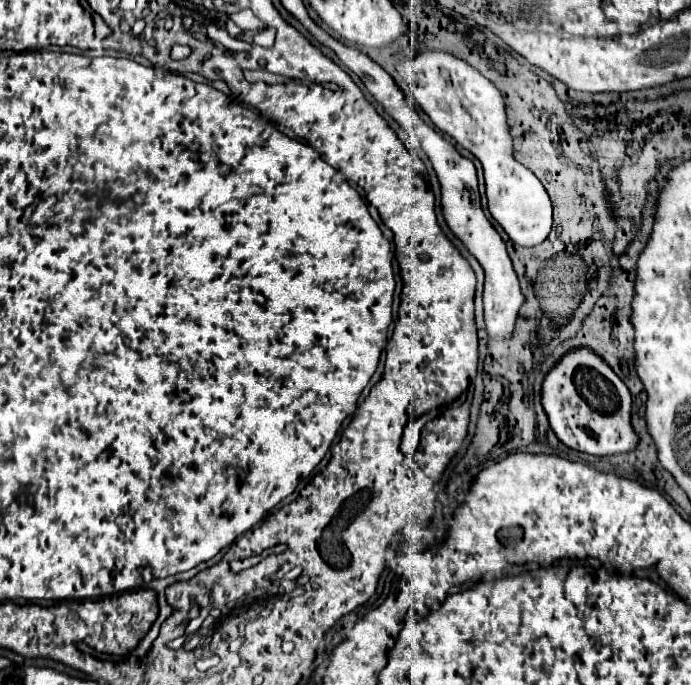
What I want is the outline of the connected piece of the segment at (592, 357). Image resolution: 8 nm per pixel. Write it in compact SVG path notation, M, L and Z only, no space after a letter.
M589 347L569 349L545 375L541 405L551 429L569 449L591 455L629 453L639 439L631 429L631 393L615 371Z

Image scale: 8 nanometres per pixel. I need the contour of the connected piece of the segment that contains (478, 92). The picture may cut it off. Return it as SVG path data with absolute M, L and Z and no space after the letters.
M427 51L405 61L405 89L415 97L433 125L469 149L483 165L487 201L493 219L523 247L539 245L551 231L551 201L541 181L513 157L505 101L497 87L465 61L443 51Z

